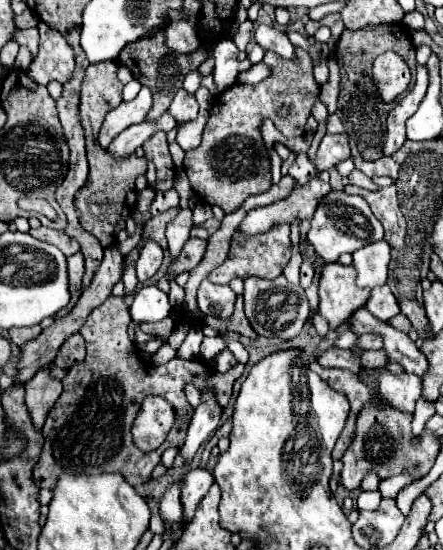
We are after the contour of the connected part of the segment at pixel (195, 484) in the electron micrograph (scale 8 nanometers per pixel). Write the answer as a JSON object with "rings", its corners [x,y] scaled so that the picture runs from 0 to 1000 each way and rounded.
{"rings":[[[433,853],[420,860],[411,885],[411,915],[415,915],[415,947],[424,951],[438,940],[438,925],[447,911],[470,896],[483,878],[483,860],[465,853]]]}

